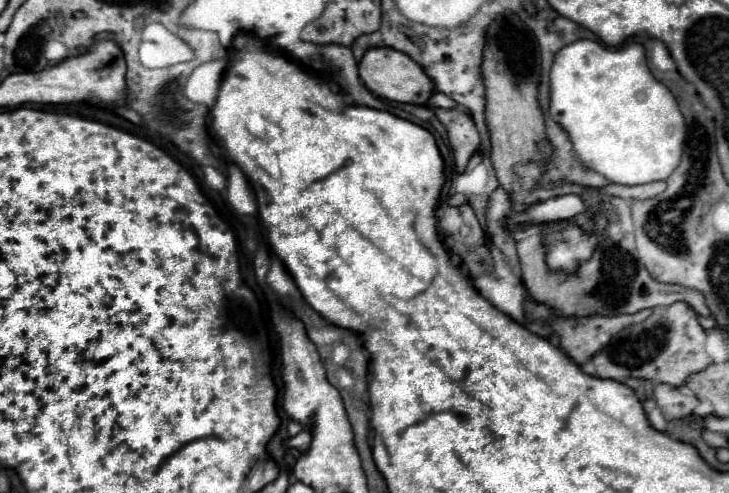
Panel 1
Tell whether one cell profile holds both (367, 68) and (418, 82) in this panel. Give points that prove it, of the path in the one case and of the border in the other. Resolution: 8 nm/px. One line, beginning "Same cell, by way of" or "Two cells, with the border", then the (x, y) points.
Same cell, by way of (416, 77)

